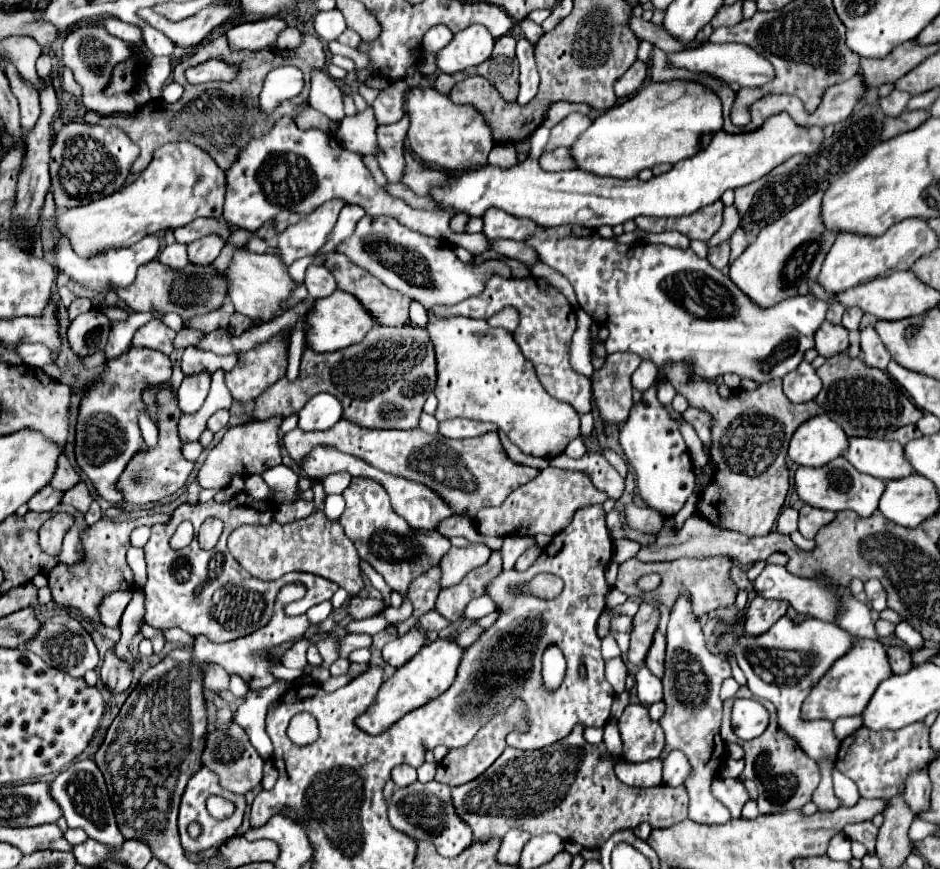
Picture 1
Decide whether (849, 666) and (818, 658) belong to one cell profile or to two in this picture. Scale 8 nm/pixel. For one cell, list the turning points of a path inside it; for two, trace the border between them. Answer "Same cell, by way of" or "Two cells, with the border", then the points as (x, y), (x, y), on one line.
Two cells, with the border (807, 696), (819, 683), (819, 680), (835, 665), (835, 662), (844, 658), (845, 654), (852, 651), (855, 645), (855, 637)

